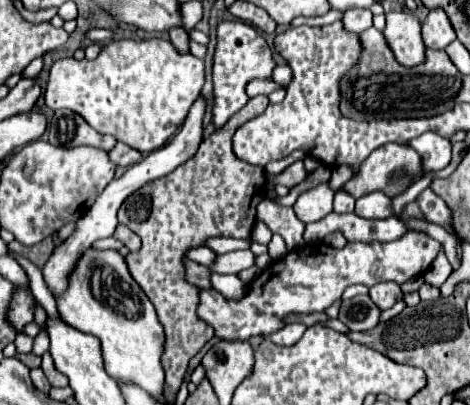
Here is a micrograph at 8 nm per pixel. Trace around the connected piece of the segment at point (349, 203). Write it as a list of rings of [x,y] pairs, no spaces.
[[[343,188],[335,192],[335,204],[333,204],[333,210],[335,212],[353,212],[353,206],[355,206],[355,198],[351,194],[347,194]]]

